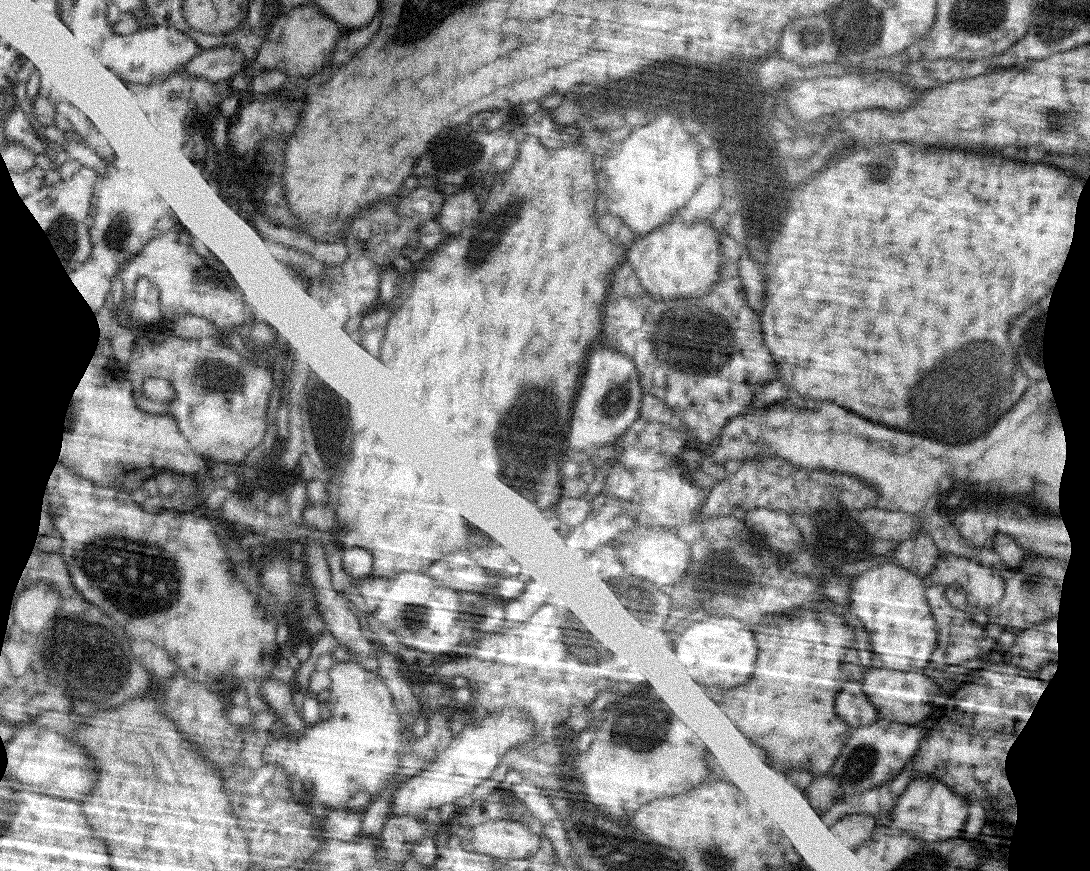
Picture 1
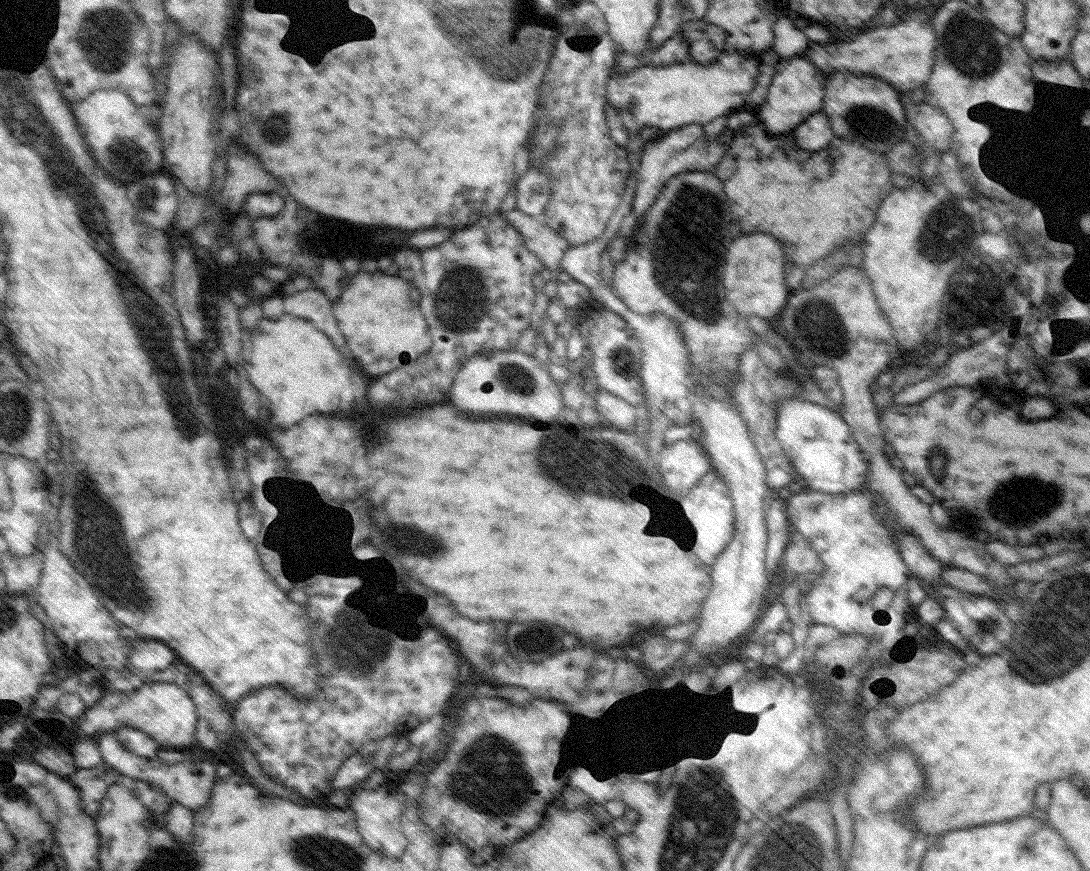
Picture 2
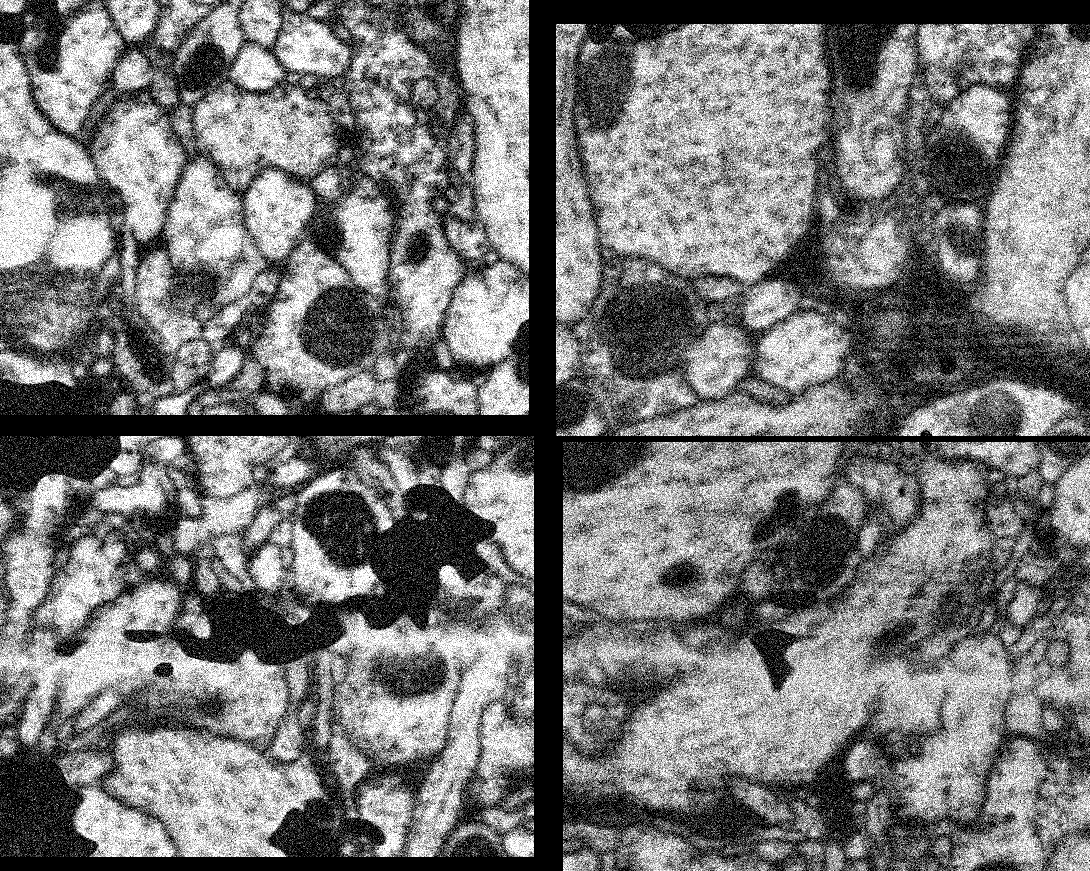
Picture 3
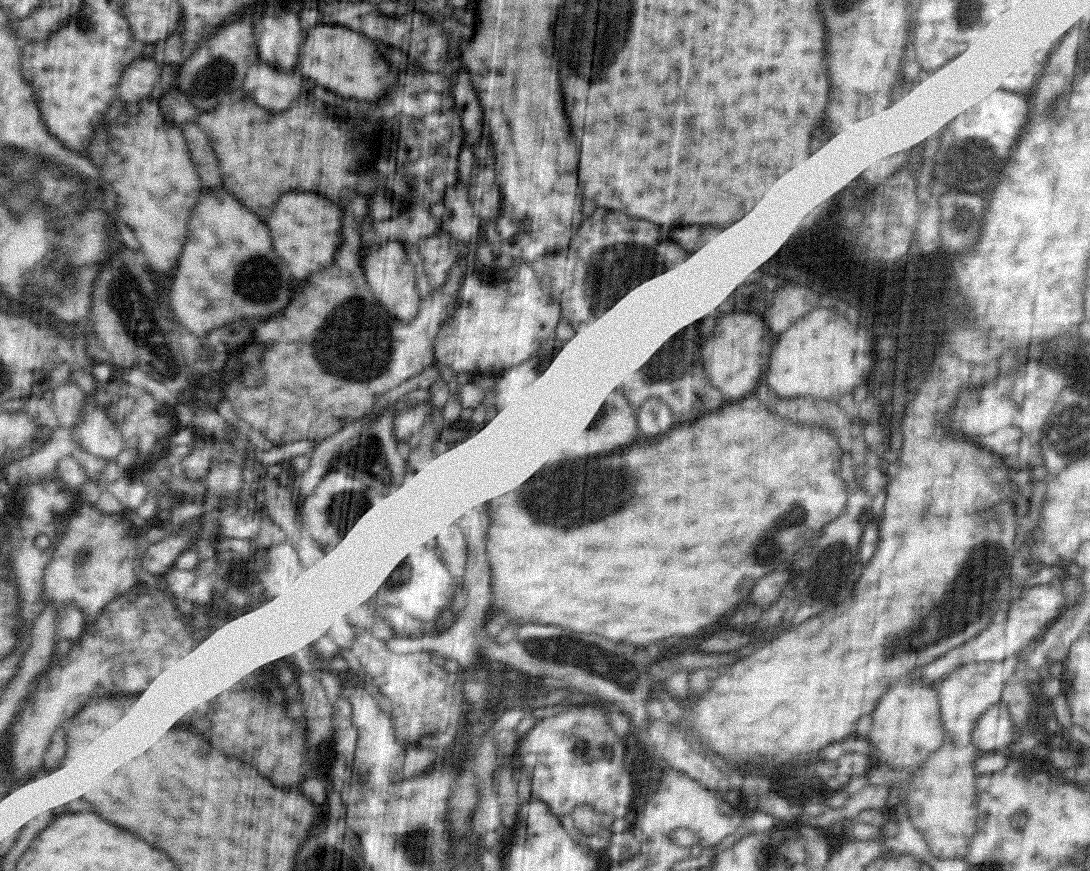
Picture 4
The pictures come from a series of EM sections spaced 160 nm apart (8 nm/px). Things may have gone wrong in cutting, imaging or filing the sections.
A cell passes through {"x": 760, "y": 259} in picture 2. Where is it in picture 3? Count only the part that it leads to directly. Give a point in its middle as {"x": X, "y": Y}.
{"x": 278, "y": 207}

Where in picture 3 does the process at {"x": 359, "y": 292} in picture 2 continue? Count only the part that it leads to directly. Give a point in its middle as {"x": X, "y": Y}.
{"x": 716, "y": 363}

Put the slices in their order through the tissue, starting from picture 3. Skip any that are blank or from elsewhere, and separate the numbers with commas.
3, 4, 1, 2

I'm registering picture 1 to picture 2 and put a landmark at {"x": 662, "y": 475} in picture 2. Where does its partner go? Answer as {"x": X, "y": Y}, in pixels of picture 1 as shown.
{"x": 481, "y": 567}

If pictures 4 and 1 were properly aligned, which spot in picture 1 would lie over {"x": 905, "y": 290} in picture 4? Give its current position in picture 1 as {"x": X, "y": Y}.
{"x": 730, "y": 82}

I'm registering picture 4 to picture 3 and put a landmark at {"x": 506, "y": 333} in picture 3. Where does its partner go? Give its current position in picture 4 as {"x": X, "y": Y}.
{"x": 520, "y": 336}

